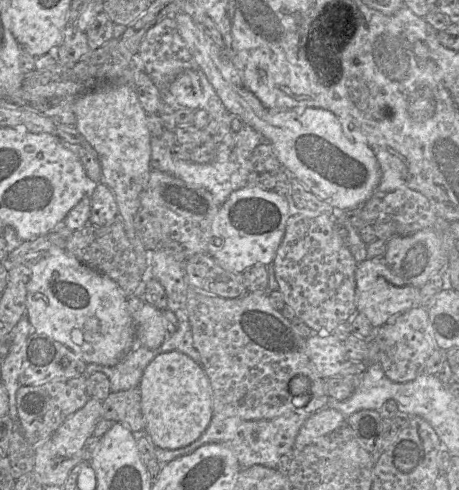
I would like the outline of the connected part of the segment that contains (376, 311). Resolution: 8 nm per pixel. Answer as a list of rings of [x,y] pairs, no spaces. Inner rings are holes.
[[[366,259],[356,266],[356,309],[364,314],[373,328],[391,323],[406,311],[421,306],[420,290],[394,274],[383,260]]]

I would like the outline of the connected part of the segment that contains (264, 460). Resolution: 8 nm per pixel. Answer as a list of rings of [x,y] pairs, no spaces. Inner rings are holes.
[[[213,413],[210,424],[197,440],[188,446],[174,450],[156,447],[156,457],[161,465],[165,465],[177,457],[194,452],[202,445],[220,443],[233,451],[241,468],[254,465],[276,468],[281,456],[292,453],[296,437],[307,418],[290,415],[269,420],[244,420],[234,416]]]

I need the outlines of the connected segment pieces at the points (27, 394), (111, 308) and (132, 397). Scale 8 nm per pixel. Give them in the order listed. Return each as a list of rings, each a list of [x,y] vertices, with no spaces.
[[[81,375],[69,380],[52,380],[32,386],[20,386],[17,395],[17,411],[23,435],[32,445],[46,441],[69,417],[89,400],[87,378]]]
[[[53,247],[46,257],[31,266],[25,315],[37,333],[45,334],[62,343],[86,364],[117,365],[138,345],[127,297],[121,288],[106,275],[83,264],[66,249]]]
[[[139,387],[111,392],[102,404],[102,418],[121,423],[132,432],[145,430]]]

